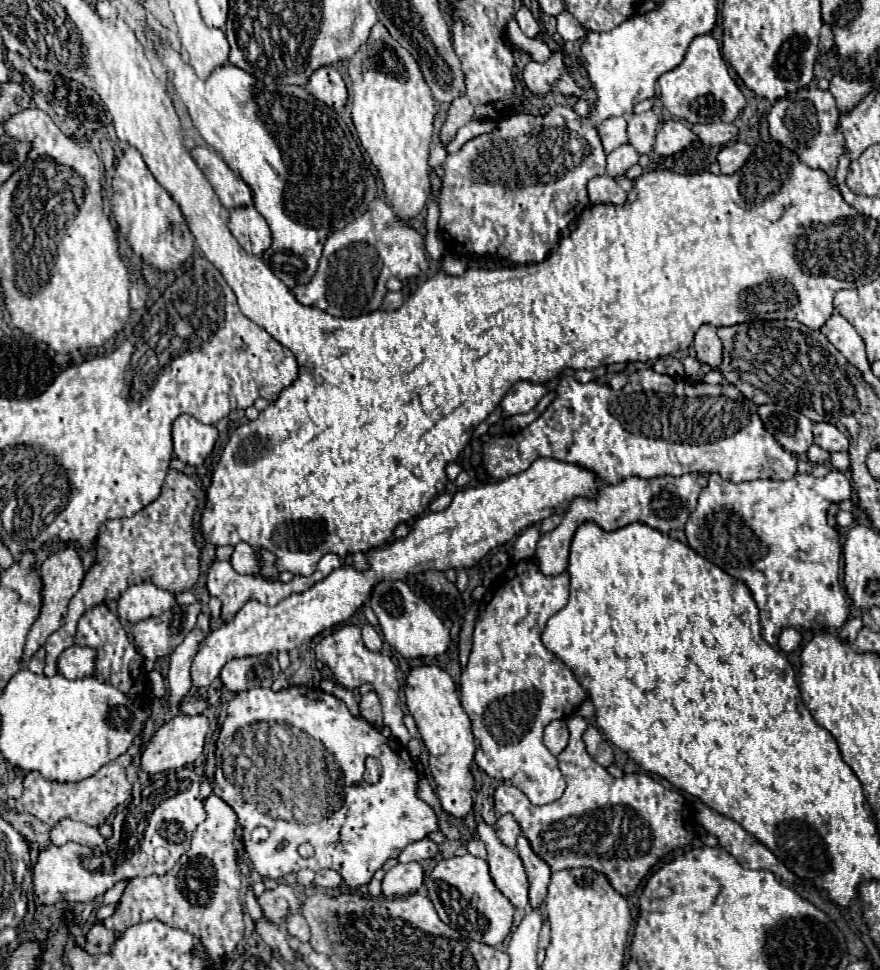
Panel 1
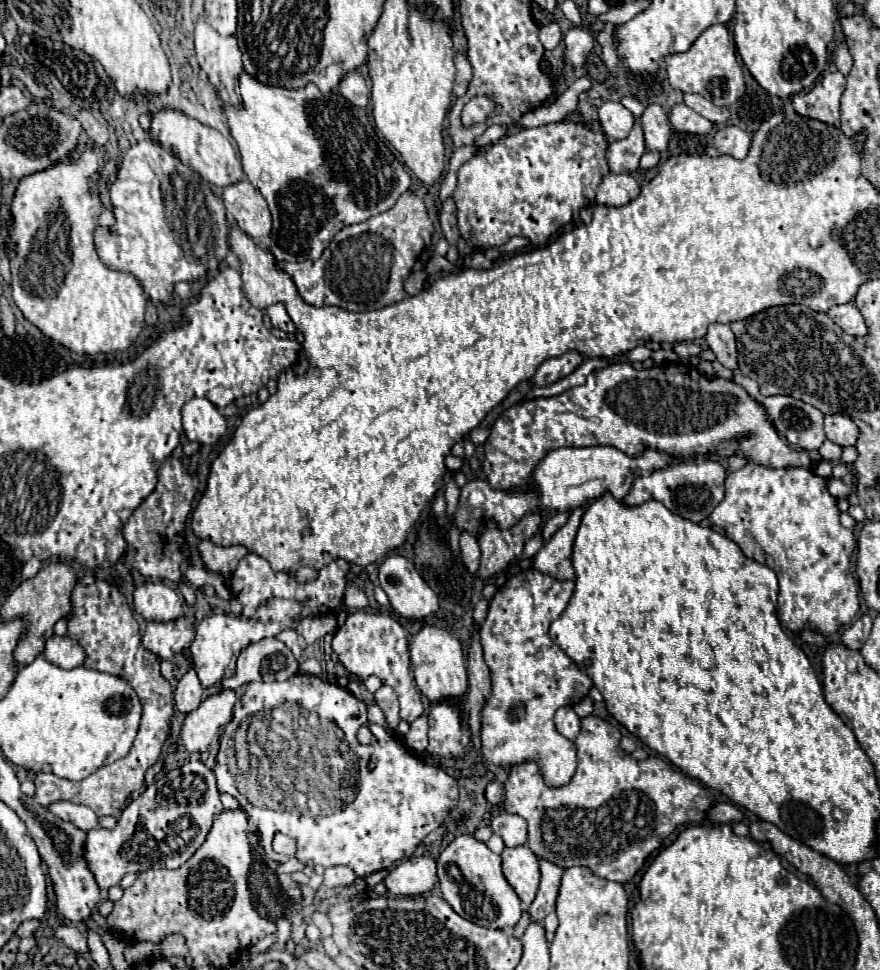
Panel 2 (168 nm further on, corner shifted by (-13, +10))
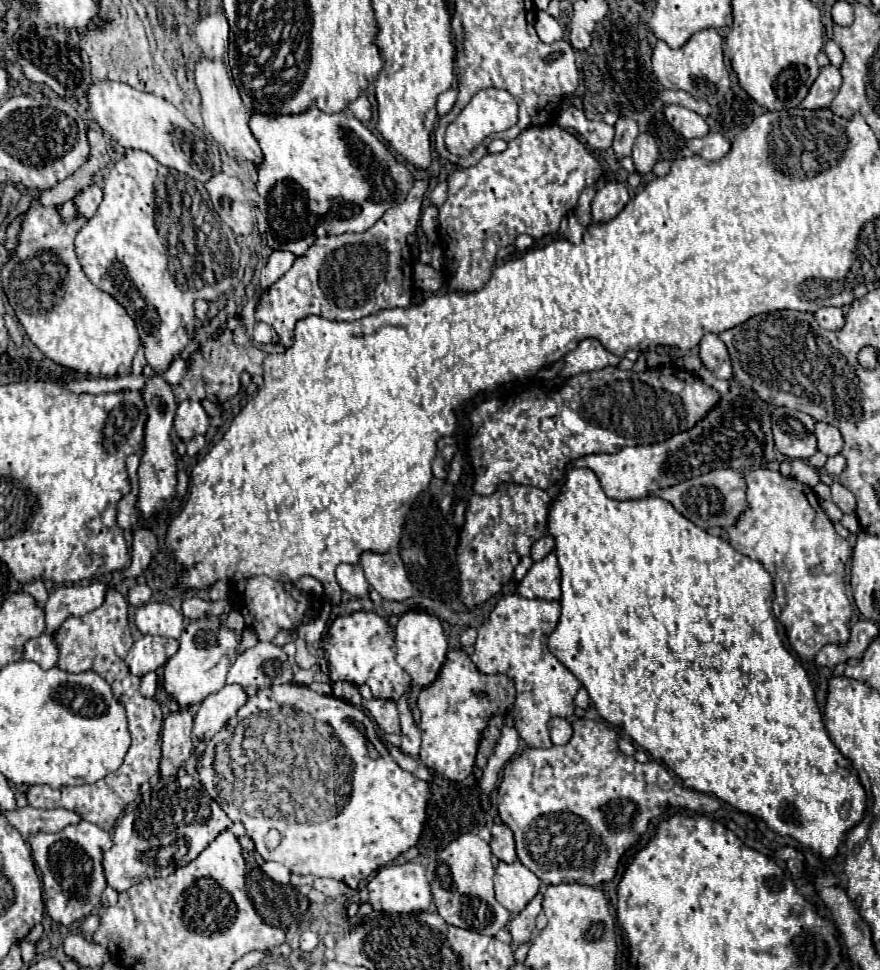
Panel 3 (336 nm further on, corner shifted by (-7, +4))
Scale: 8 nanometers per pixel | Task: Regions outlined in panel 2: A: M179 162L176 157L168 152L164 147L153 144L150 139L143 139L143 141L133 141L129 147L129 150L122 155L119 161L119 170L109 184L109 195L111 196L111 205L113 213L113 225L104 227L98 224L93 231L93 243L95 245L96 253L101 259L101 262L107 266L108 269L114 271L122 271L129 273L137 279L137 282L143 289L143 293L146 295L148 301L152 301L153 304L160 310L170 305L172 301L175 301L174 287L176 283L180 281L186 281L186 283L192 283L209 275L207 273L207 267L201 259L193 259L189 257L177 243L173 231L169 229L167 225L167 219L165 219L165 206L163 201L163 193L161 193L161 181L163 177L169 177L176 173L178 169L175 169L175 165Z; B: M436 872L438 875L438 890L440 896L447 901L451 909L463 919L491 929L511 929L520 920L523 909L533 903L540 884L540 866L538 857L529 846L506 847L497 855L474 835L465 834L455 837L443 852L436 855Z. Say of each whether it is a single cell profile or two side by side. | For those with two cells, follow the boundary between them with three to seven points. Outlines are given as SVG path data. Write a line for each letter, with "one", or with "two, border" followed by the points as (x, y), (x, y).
A: one
B: two, border (500, 855), (502, 874), (523, 908)

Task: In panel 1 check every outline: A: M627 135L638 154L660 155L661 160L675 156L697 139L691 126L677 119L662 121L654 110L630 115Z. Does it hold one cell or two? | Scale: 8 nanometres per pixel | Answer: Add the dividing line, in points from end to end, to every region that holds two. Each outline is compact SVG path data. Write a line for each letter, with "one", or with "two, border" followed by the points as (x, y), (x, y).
A: two, border (662, 121), (655, 134), (652, 154)

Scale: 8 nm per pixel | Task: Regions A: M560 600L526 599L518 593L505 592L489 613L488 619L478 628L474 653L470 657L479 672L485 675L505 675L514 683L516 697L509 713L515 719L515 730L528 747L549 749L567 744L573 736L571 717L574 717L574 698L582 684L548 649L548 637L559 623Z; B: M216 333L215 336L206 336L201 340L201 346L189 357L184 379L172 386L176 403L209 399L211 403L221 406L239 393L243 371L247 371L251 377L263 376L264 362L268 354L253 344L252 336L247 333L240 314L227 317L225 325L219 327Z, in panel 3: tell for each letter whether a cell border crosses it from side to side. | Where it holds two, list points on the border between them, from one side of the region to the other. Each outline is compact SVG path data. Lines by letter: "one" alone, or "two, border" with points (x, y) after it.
A: two, border (568, 718), (553, 716), (547, 723), (550, 741), (553, 745)
B: one

